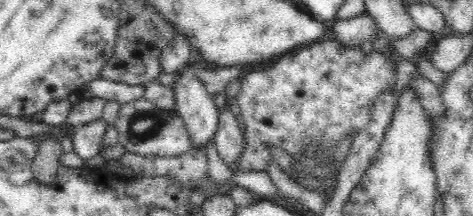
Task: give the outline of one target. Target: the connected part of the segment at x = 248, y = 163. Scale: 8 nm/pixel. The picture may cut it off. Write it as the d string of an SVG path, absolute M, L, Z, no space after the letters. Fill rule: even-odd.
M323 39L317 40L316 42L312 42L311 44L307 44L304 47L300 47L297 49L288 52L286 55L282 55L282 57L278 57L275 61L269 65L262 65L250 70L247 70L242 74L240 78L241 89L237 96L237 102L240 107L240 115L242 115L244 127L244 149L242 149L242 153L240 153L240 157L238 157L238 165L231 169L234 172L238 170L244 171L266 171L266 168L269 164L272 163L272 157L269 152L270 146L278 146L282 149L286 150L288 154L290 154L293 158L303 154L303 149L306 146L314 146L314 148L332 148L338 141L344 137L350 131L354 131L358 133L368 122L372 107L372 102L376 99L376 96L385 89L394 87L396 82L396 65L391 61L388 57L386 57L383 53L378 53L376 50L372 49L370 53L365 53L361 46L356 45L342 45L338 40L332 39L325 41Z

